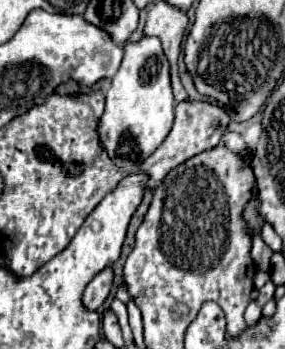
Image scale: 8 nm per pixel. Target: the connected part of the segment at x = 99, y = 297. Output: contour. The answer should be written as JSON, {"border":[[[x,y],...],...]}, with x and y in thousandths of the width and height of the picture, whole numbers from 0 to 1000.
{"border":[[[375,762],[368,774],[354,774],[354,779],[319,802],[312,819],[298,825],[298,842],[291,842],[291,871],[298,871],[298,883],[340,888],[340,883],[368,865],[368,854],[382,848],[389,814],[396,814],[396,774],[389,774],[389,762]]]}

